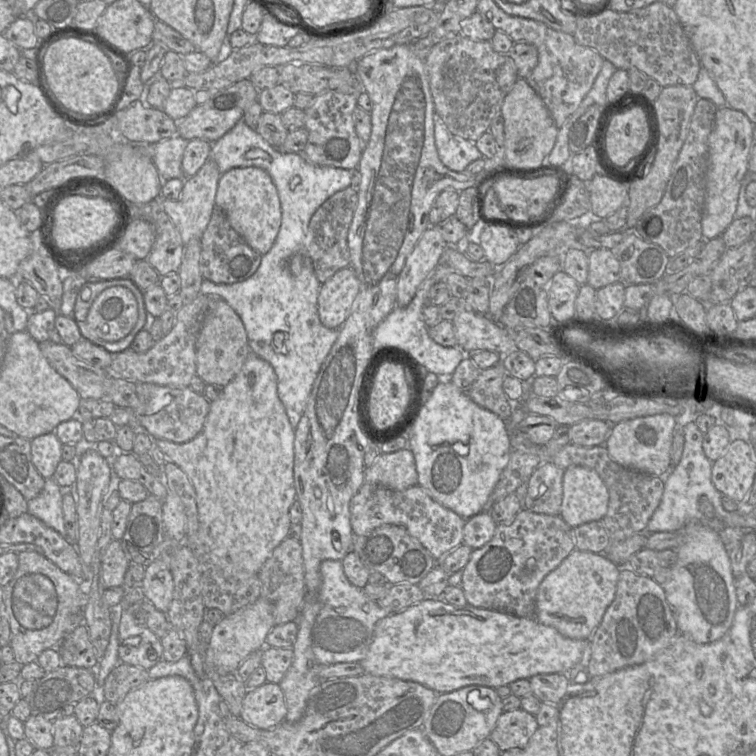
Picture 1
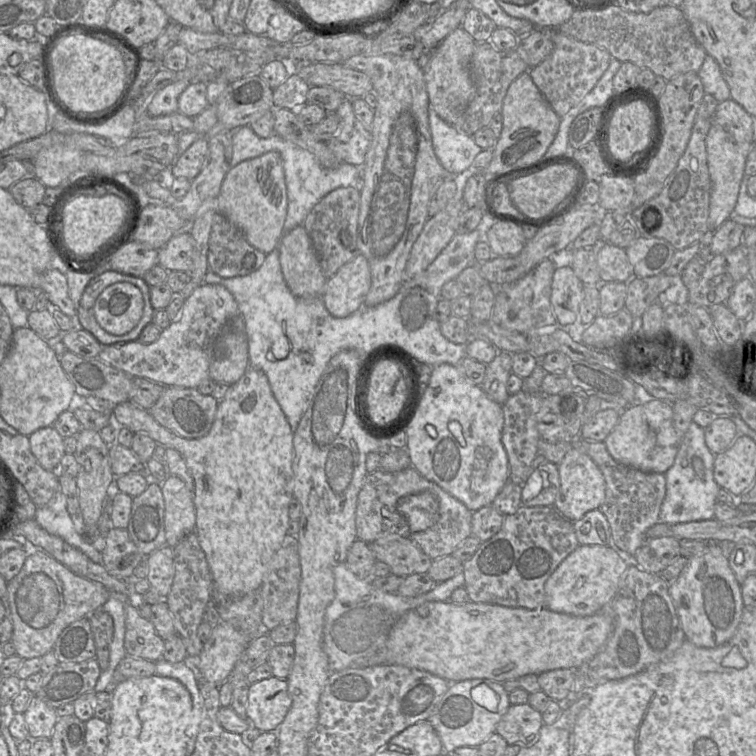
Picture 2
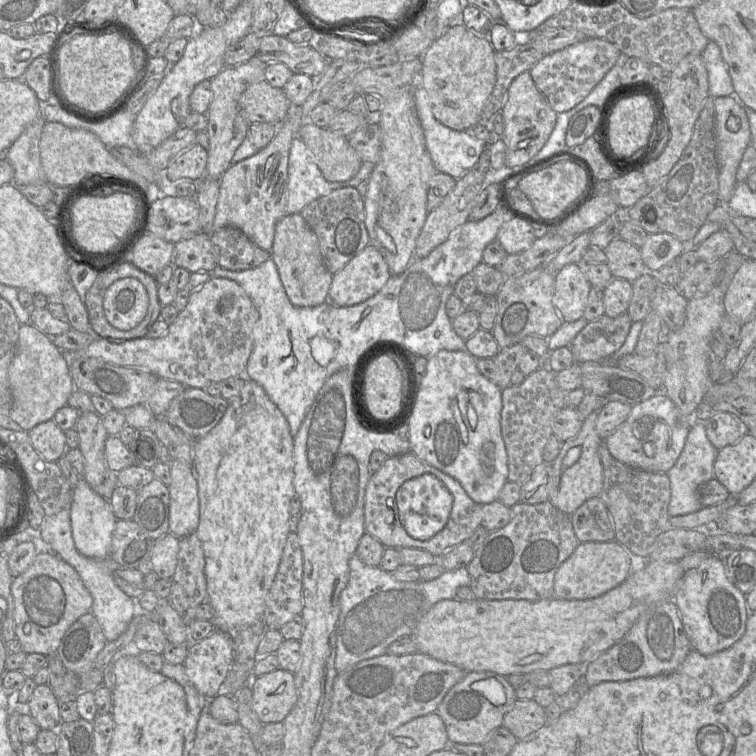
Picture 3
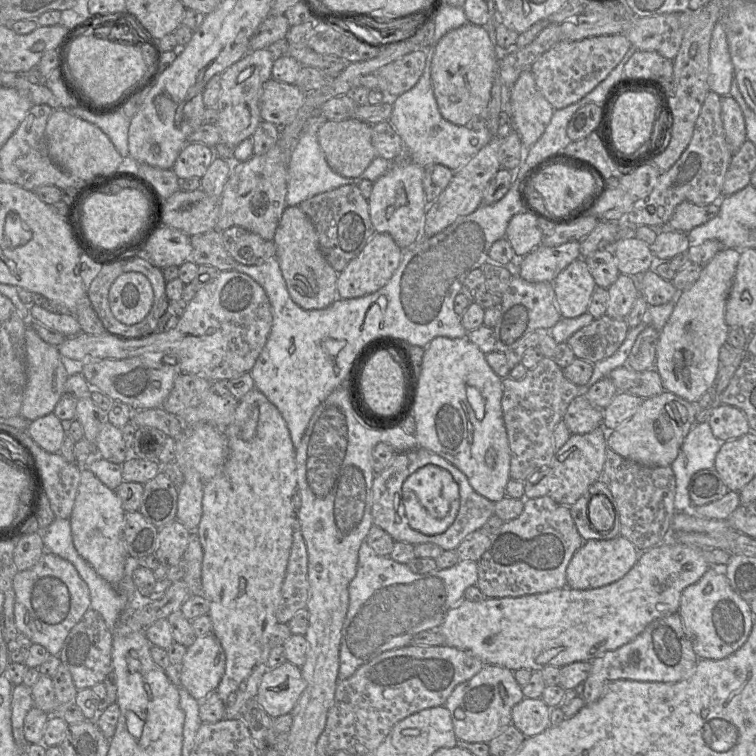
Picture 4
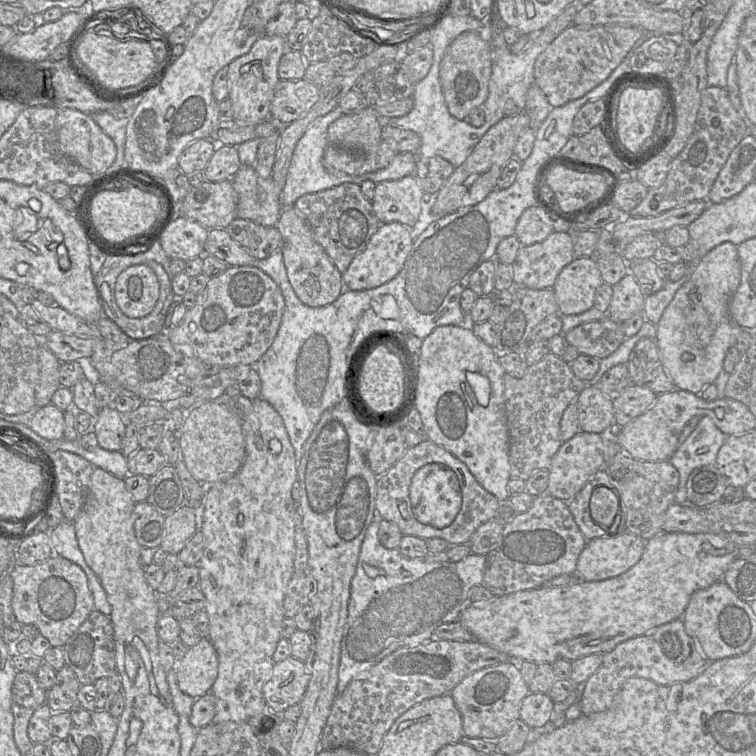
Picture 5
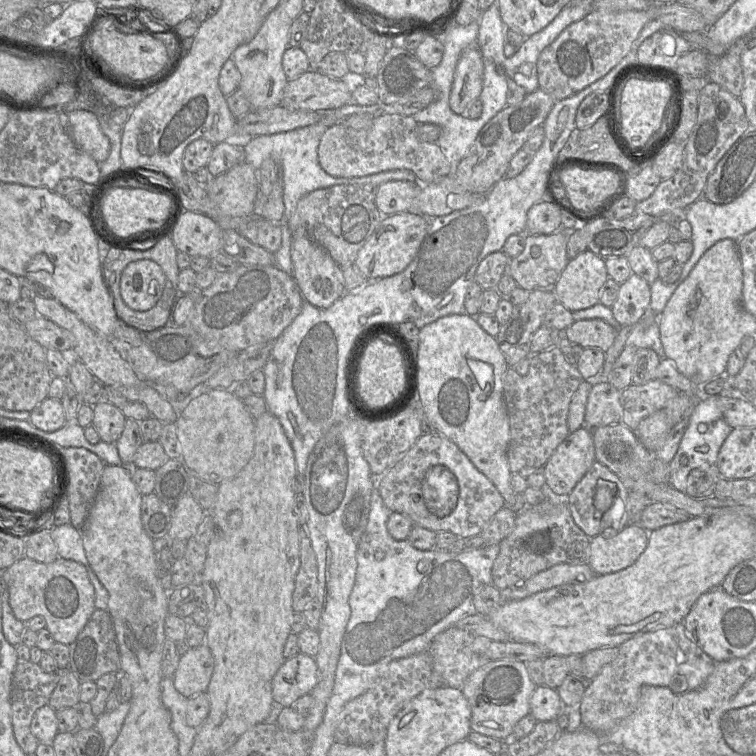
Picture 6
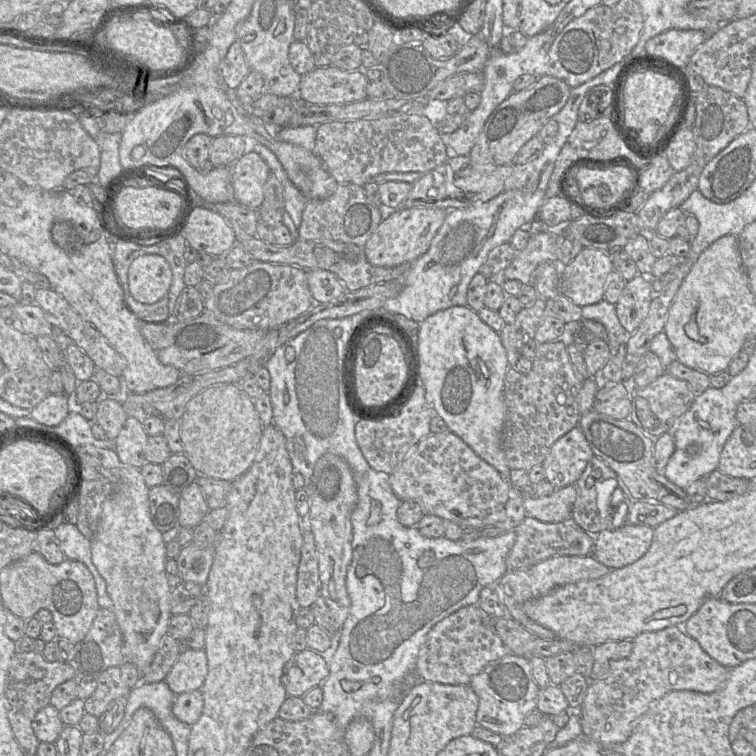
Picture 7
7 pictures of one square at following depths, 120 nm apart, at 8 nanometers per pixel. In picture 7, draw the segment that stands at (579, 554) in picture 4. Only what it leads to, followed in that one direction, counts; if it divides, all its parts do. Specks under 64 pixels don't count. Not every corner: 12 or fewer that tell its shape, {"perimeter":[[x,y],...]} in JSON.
{"perimeter":[[625,523],[594,536],[594,557],[617,569],[643,557],[654,528]]}

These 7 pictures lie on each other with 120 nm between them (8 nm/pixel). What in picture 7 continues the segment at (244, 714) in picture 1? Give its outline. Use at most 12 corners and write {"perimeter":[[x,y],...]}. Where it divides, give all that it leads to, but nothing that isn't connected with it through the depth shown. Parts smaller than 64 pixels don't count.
{"perimeter":[[309,648],[283,668],[288,696],[302,697],[321,686],[329,659]]}

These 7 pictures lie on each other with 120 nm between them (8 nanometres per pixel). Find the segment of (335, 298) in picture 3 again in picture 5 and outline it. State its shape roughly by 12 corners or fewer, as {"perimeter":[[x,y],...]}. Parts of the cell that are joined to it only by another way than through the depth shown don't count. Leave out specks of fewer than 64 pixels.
{"perimeter":[[380,224],[342,274],[345,289],[368,290],[403,268],[414,238]]}

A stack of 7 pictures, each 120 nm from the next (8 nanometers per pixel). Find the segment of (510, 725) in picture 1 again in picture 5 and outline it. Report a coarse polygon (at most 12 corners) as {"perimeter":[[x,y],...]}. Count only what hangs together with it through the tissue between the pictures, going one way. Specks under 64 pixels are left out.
{"perimeter":[[530,692],[520,719],[531,729],[552,725],[554,702]]}

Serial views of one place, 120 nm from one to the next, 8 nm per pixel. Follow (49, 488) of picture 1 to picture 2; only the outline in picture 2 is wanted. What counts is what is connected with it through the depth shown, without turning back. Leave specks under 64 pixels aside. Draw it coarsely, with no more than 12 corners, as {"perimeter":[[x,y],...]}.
{"perimeter":[[60,488],[34,519],[49,534],[103,564],[101,547],[76,531]]}

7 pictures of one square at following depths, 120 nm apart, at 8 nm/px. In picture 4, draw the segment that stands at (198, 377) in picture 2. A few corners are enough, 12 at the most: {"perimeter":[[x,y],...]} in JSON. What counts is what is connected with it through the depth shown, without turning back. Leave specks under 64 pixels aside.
{"perimeter":[[236,270],[197,291],[171,330],[81,332],[79,362],[176,355],[211,381],[251,371],[267,341],[264,289]]}

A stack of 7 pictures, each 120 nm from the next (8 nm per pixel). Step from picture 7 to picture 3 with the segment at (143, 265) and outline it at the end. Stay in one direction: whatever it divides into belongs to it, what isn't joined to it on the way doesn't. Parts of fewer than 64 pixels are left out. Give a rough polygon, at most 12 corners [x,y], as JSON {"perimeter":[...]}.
{"perimeter":[[136,278],[104,293],[112,327],[131,330],[147,313],[147,291]]}

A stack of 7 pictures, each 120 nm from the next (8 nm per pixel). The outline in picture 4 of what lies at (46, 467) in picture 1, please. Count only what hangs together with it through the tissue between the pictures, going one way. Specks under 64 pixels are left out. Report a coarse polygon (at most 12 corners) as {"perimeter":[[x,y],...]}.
{"perimeter":[[54,412],[30,421],[29,436],[57,453],[65,425]]}

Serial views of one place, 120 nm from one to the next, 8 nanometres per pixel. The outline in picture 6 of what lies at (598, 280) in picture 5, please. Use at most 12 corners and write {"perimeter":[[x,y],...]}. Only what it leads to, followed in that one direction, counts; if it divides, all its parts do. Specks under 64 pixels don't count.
{"perimeter":[[605,259],[568,261],[553,292],[568,310],[600,303]]}

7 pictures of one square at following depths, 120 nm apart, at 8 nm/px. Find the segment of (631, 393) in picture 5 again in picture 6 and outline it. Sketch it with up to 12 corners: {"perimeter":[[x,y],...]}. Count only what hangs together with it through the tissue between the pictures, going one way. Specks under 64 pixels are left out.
{"perimeter":[[656,379],[621,391],[621,423],[635,431],[679,393]]}

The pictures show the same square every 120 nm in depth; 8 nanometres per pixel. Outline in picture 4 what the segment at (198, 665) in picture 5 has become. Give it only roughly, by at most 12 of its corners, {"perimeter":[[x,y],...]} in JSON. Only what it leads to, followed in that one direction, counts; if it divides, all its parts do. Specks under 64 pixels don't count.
{"perimeter":[[213,634],[196,637],[179,666],[201,702],[216,692],[226,656]]}

